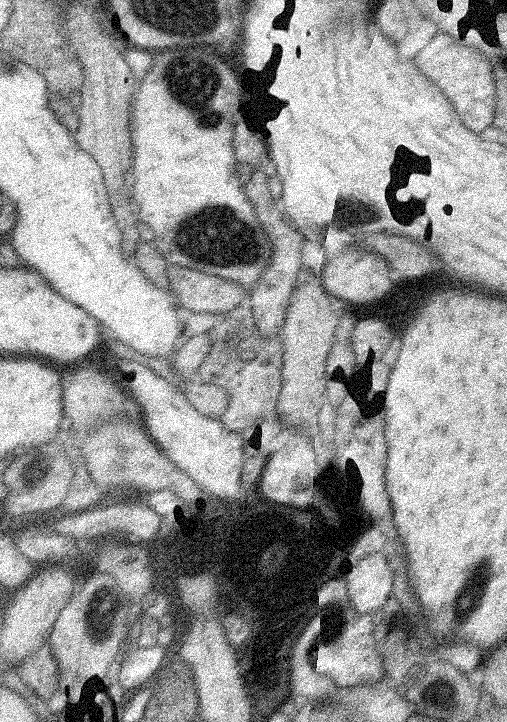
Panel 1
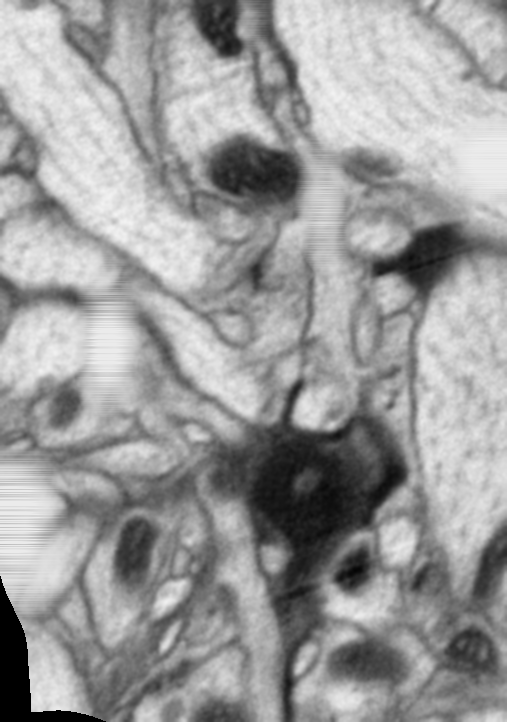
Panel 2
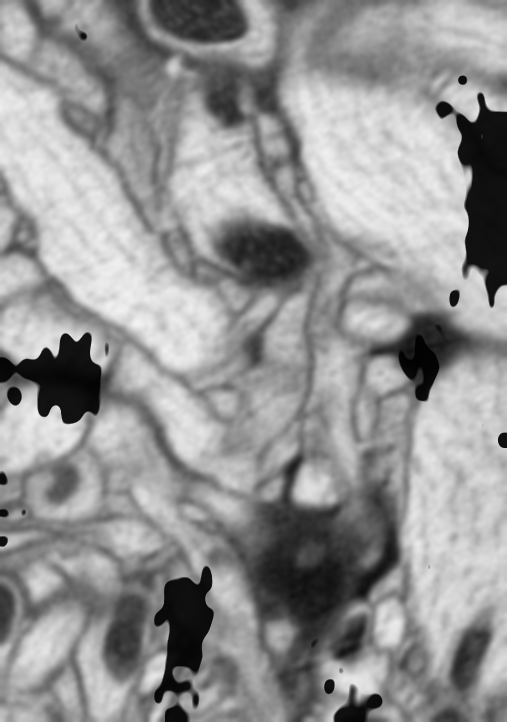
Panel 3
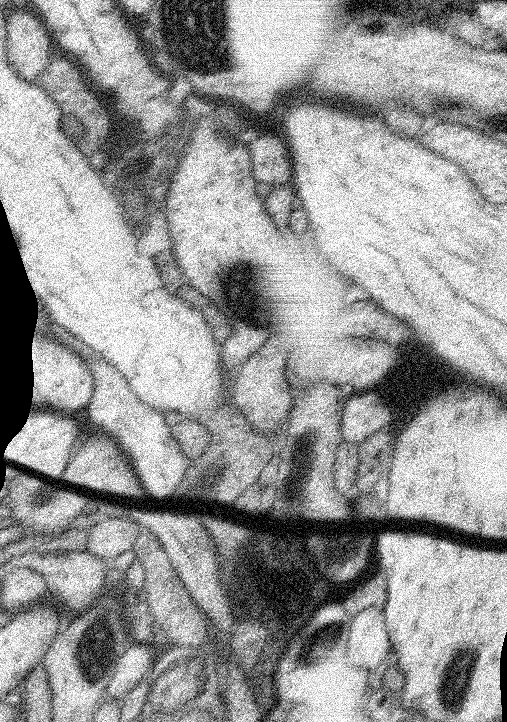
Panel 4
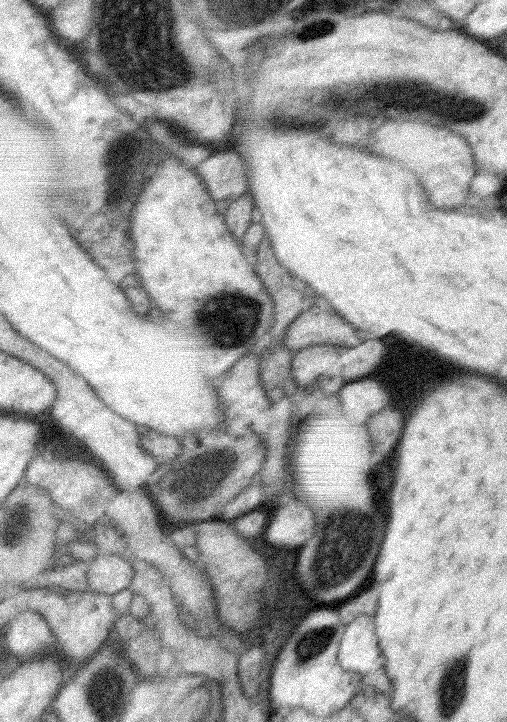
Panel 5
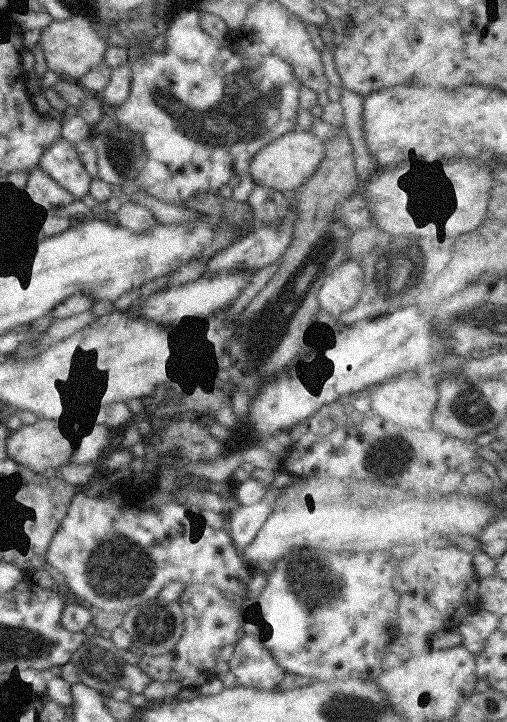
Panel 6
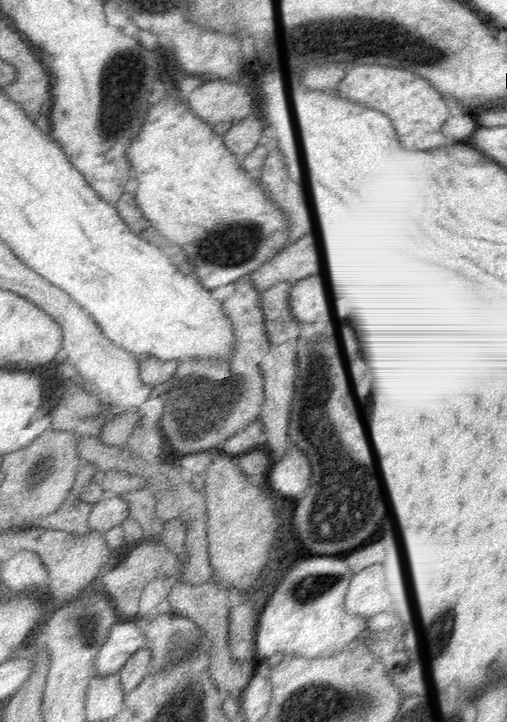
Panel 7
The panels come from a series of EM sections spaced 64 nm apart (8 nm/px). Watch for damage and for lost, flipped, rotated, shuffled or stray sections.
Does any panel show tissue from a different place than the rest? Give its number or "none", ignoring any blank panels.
6

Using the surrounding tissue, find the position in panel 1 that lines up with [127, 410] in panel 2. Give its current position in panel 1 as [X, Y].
[97, 479]

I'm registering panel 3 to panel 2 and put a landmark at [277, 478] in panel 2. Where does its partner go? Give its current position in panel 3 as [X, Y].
[279, 552]

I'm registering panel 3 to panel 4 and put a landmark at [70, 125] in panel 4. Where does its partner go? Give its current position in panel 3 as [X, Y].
[68, 112]

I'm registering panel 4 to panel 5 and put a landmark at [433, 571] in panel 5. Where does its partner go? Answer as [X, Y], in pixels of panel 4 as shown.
[434, 560]

